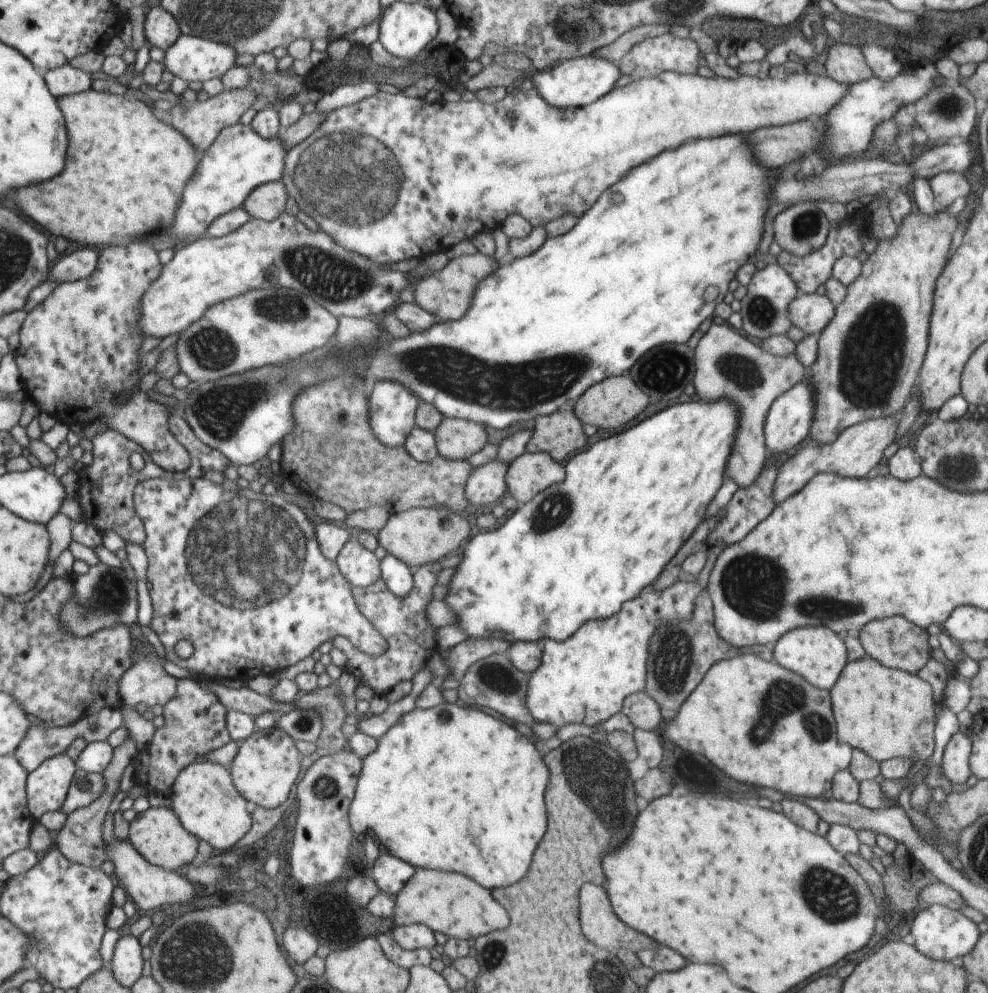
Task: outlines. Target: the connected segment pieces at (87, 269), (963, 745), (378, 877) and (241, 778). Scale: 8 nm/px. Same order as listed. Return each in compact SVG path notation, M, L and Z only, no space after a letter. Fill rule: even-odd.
M92 247L80 248L80 250L65 254L54 262L51 275L46 281L52 281L59 285L60 283L88 278L95 269L99 256L98 249Z
M958 731L951 736L937 766L941 764L942 773L954 784L964 784L971 774L969 756L971 755L971 740L967 733Z
M380 852L369 872L380 892L398 894L417 868L396 855Z
M278 725L266 731L255 730L246 740L238 744L238 751L231 767L228 767L239 791L254 805L276 808L286 802L294 780L301 770L301 754L294 745L295 740Z

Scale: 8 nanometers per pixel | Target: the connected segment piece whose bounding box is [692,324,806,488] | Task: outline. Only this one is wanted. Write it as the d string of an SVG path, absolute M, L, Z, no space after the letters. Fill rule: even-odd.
M730 324L710 325L696 345L696 378L694 390L700 400L716 402L729 399L737 407L735 445L728 458L726 475L740 487L747 487L760 474L766 462L767 446L764 425L770 405L789 388L806 376L806 369L796 359L796 354L781 357L766 352L738 332Z

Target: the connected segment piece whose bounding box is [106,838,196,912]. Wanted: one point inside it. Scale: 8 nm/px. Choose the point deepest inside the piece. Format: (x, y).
(150, 887)

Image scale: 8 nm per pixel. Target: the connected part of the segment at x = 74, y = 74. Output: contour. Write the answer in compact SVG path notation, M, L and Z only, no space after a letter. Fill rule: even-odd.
M69 63L53 68L51 71L45 71L45 76L47 87L60 98L79 95L81 92L92 89L91 74L84 72L84 70L78 70L70 66Z

